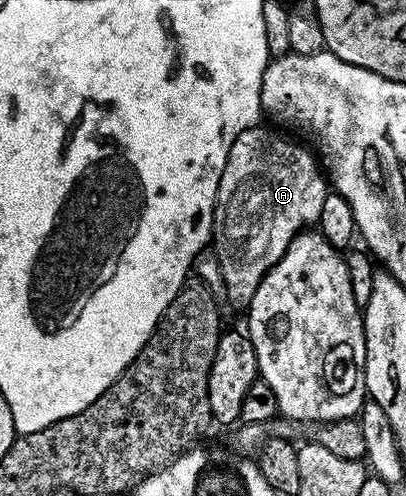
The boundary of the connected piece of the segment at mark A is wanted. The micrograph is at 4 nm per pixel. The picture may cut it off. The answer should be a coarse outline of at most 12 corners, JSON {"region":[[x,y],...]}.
{"region":[[243,129],[210,246],[247,306],[330,185],[311,148]]}

